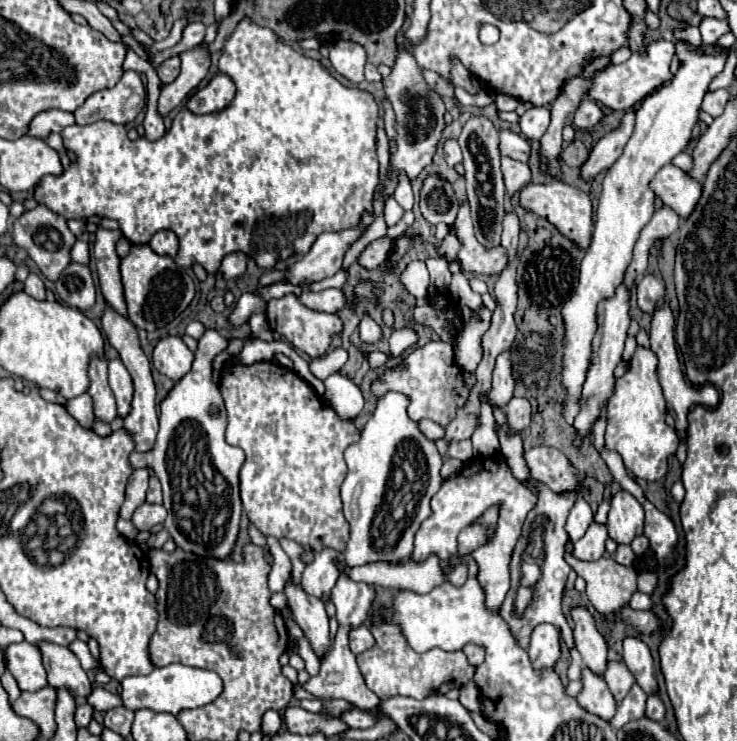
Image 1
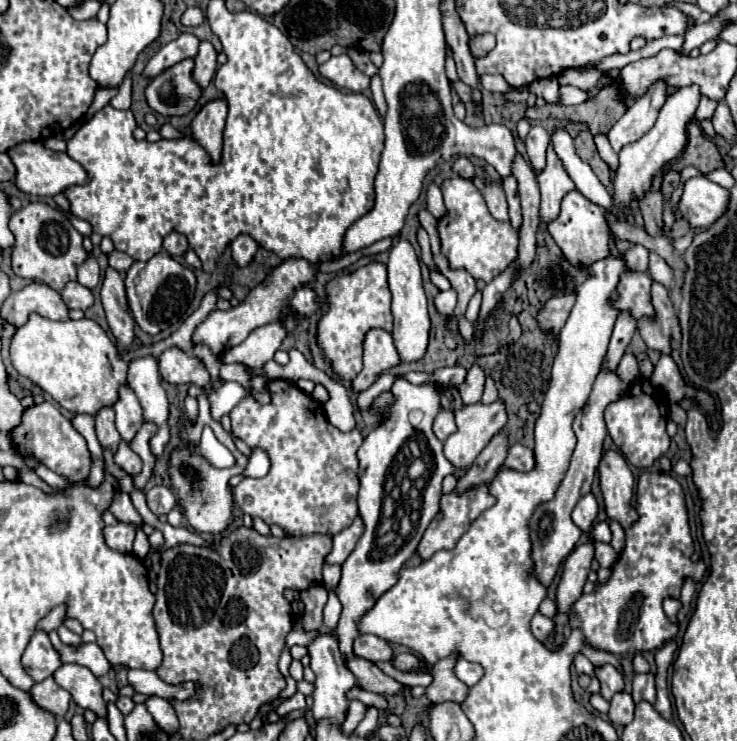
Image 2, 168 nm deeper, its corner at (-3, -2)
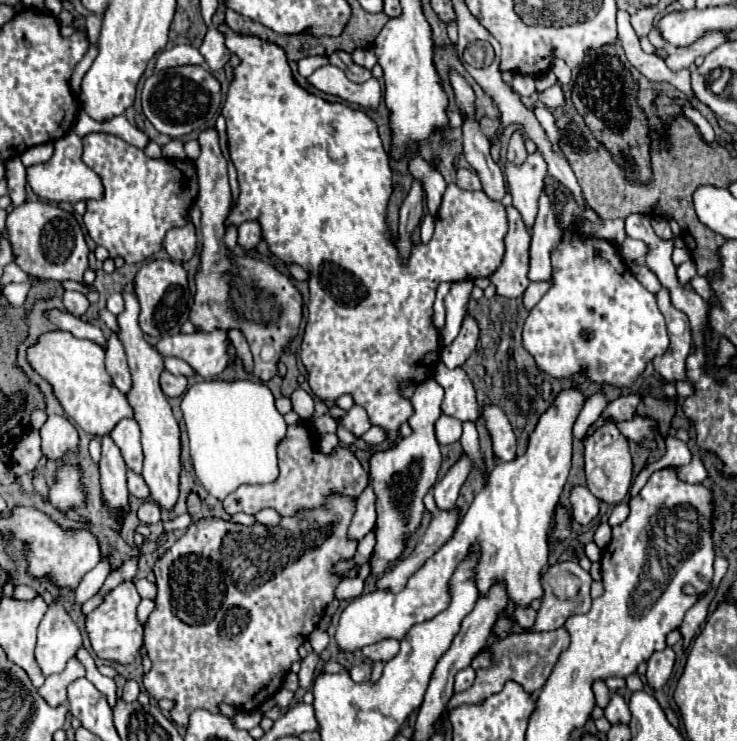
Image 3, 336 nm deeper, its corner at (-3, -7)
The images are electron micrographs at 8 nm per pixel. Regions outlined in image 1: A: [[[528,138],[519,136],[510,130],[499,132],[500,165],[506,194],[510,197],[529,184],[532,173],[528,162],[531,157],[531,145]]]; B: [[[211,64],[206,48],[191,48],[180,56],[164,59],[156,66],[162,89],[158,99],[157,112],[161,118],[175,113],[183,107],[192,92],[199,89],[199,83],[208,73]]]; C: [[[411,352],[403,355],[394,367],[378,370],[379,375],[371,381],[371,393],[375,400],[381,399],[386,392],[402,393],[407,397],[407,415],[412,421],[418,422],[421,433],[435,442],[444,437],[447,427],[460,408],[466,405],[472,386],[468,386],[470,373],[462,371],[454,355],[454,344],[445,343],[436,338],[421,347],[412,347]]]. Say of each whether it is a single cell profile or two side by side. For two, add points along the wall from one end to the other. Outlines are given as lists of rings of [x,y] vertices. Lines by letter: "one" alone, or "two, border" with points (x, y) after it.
A: two, border (501, 156), (507, 155), (510, 158), (527, 163)
B: two, border (180, 56), (178, 74), (171, 82), (162, 84)
C: two, border (418, 422), (422, 418), (428, 418), (437, 422), (443, 428)

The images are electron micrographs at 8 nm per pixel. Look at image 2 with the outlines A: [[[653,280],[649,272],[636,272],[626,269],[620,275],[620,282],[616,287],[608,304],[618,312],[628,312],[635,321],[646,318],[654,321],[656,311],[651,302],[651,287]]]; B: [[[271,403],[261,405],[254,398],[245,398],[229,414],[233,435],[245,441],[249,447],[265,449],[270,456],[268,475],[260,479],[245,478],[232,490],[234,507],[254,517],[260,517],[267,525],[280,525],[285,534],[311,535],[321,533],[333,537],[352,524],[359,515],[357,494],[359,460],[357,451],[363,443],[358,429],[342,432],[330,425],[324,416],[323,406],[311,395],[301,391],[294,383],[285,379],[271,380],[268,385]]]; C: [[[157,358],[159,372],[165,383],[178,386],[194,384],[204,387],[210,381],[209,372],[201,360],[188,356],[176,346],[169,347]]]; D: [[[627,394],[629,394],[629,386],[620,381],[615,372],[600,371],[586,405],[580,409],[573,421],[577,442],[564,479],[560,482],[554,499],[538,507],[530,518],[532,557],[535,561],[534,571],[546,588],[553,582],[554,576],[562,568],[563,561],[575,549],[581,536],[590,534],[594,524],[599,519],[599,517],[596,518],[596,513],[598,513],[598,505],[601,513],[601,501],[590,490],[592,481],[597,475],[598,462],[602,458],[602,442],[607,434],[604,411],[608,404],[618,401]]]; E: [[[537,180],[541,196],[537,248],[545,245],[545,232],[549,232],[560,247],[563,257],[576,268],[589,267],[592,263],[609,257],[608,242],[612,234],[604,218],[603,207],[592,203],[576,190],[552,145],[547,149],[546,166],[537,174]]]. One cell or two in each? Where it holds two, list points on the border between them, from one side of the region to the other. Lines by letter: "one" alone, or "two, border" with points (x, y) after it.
A: one
B: one
C: one
D: two, border (591, 492), (587, 492), (574, 505), (570, 514), (573, 522), (584, 534)
E: two, border (575, 190), (571, 190), (561, 200), (559, 212), (556, 218), (546, 227), (547, 231)

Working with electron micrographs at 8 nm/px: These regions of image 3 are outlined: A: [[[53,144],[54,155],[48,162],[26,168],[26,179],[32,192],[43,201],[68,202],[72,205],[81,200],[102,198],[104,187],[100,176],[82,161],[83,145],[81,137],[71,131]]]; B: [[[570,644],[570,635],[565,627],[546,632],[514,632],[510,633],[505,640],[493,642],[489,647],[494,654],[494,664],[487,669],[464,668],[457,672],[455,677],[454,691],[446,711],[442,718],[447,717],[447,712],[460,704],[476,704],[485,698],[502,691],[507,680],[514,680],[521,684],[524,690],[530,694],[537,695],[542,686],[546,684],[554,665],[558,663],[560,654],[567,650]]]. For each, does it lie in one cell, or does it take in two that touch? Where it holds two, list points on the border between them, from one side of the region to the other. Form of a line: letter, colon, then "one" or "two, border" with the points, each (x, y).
A: one
B: two, border (475, 669), (475, 676), (471, 684), (464, 691), (455, 693)

